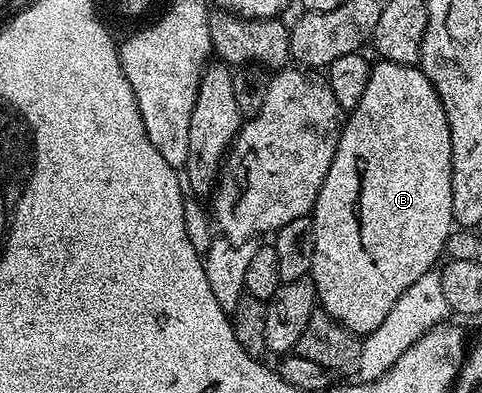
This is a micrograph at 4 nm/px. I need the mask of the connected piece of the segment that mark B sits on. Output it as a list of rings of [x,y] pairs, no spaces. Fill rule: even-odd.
[[[384,59],[378,60],[369,70],[367,87],[363,91],[359,103],[348,114],[347,120],[341,126],[341,138],[337,144],[335,159],[331,159],[327,179],[323,179],[323,187],[319,187],[317,202],[313,204],[311,214],[313,222],[313,271],[311,280],[317,287],[317,300],[324,312],[330,313],[336,321],[341,322],[343,327],[347,327],[351,332],[358,335],[375,331],[375,327],[379,327],[379,323],[383,323],[383,319],[387,319],[391,307],[395,307],[395,299],[399,299],[399,295],[403,295],[403,291],[407,291],[407,287],[411,287],[411,283],[415,283],[415,279],[419,279],[419,275],[430,272],[442,260],[448,237],[455,230],[453,208],[451,207],[452,174],[453,152],[451,151],[449,120],[435,87],[421,72],[420,68],[412,65],[400,65]]]

